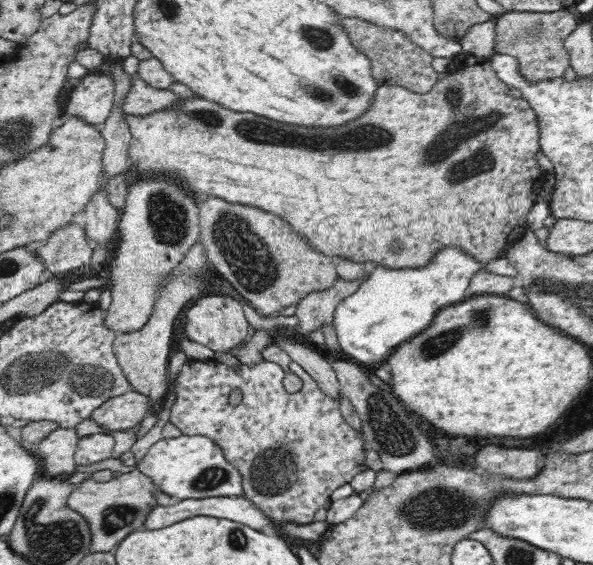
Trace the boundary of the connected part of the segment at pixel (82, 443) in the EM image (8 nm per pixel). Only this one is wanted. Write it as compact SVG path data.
M110 433L89 434L79 438L75 462L78 465L90 465L104 458L110 458L115 440Z

